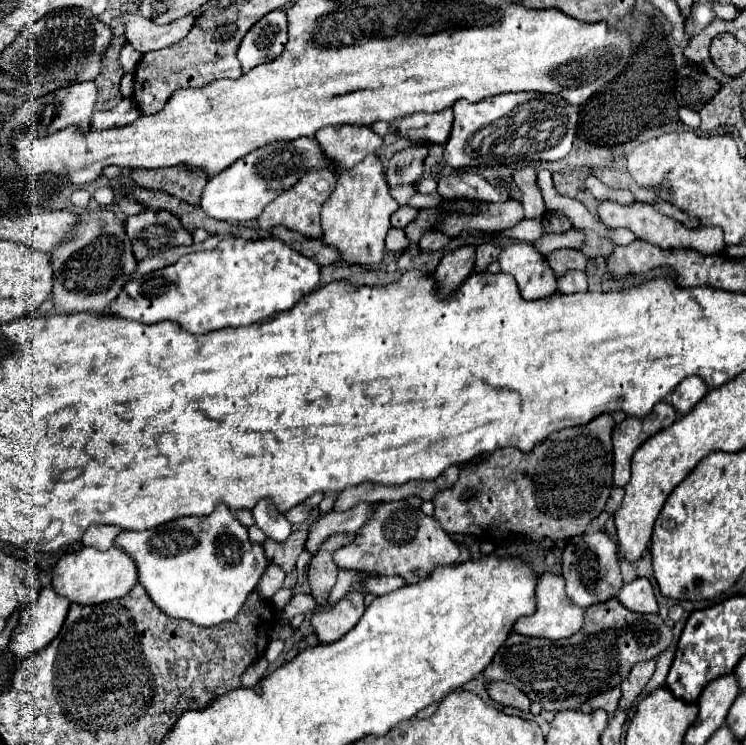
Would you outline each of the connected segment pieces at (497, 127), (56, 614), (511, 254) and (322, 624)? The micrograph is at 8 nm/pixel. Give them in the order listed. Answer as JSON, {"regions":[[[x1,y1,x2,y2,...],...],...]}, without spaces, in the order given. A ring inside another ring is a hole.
{"regions":[[[498,94,476,104,458,100,452,108,454,128,446,142,444,156,448,166,456,170,496,164,512,166,532,160,560,160,572,150,578,126,578,108,558,94]],[[40,594,32,608,20,612,18,626,12,632,10,650,18,660,26,660,30,654,48,646,60,632,68,614,70,602,60,594]],[[526,242,506,246,498,256,500,268,512,274,524,300,538,300,556,292,556,278,542,254]],[[354,590,346,594,340,602,330,608,320,608,312,612,310,624,318,636,320,644,332,644,340,640,348,630,352,630,364,614,364,594]]]}

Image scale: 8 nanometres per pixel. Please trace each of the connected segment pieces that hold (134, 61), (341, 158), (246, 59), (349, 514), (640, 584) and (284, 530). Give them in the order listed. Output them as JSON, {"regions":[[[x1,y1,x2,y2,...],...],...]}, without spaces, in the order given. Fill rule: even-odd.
{"regions":[[[126,44,126,46,124,46,124,50,120,52,120,60,122,60,122,66,124,66,124,70,126,70,126,72,134,70,141,59,142,54,135,51,130,44]],[[328,126,316,132,316,140,324,154,334,160,336,174,356,166,382,146,382,136,378,136,370,126]],[[274,10,258,20,238,48,238,60,242,72,252,70,264,62,272,62,284,52,288,42,288,18,284,10]],[[364,502,346,512,330,510,328,514,320,514,310,526,308,540,306,540,306,552,314,554,318,550,318,546,332,534,358,532,360,526,370,518,370,514,372,514,372,506,364,504]],[[636,578,634,582,624,584,618,594,618,600,628,610,634,610,640,614,658,612,658,602,654,598,654,590,646,578]],[[266,498,260,500,252,512,256,518,256,526,262,528,268,534,268,538,282,542,290,536,292,524,286,520,286,514,278,512,276,506,272,506,272,502,268,502]]]}

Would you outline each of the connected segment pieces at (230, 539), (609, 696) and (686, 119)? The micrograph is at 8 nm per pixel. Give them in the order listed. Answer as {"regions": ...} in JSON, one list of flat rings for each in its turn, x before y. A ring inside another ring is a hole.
{"regions":[[[216,506,212,514,202,518,188,516,144,532,120,532,114,544,122,546,134,558,138,566,138,582,146,588,152,602,156,602,164,614,190,620,198,626,216,626,232,620,246,596,258,586,270,564,262,544,248,540,248,528,242,526,234,512,226,506]],[[620,686,612,688,612,690,604,692,604,694,598,694,598,696,590,698,588,704,590,704,592,710,602,708,602,710,606,710,610,716,614,716,614,712,616,712,616,708,618,708,618,700,620,700]],[[680,108,678,114,680,114,680,120,682,120,686,126,690,126,690,128,694,128,694,130,700,126,700,116,698,116,696,112,692,112,692,110,688,110,688,108]]]}

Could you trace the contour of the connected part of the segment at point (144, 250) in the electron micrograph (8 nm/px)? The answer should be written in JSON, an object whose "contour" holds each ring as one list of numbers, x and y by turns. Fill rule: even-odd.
{"contour":[[146,210,126,220,128,236,132,238,132,250,136,260,154,256,172,246,192,244,192,232,180,224,180,218,168,210]]}

